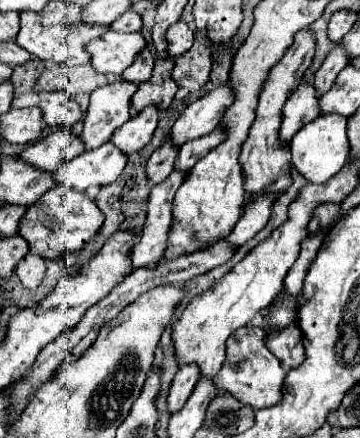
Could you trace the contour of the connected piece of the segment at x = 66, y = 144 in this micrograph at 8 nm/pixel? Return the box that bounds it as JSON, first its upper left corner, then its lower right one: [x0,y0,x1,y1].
[20,130,82,172]

